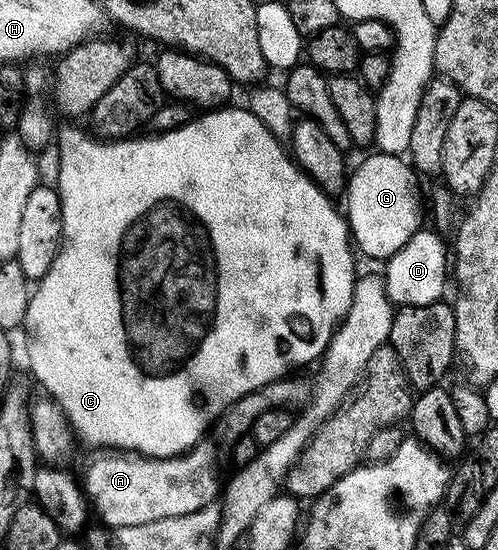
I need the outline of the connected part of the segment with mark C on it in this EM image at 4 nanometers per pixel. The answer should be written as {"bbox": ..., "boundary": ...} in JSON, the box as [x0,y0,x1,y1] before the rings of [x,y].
{"bbox":[23,106,358,458],"boundary":[[[222,106],[216,110],[206,111],[198,115],[187,126],[179,130],[162,132],[160,134],[145,134],[140,138],[126,138],[124,140],[103,140],[96,135],[84,132],[81,128],[65,128],[56,133],[55,148],[61,151],[61,157],[57,160],[57,180],[55,187],[62,200],[63,210],[63,230],[61,231],[61,248],[57,251],[55,262],[51,270],[41,280],[36,281],[29,297],[27,314],[23,325],[23,333],[29,339],[29,368],[33,371],[33,376],[45,387],[44,395],[63,410],[63,414],[69,420],[69,426],[73,429],[74,437],[85,444],[90,444],[93,450],[120,450],[123,452],[137,452],[141,456],[154,456],[155,458],[167,458],[168,456],[178,456],[183,454],[188,448],[194,448],[201,440],[201,437],[213,427],[223,413],[247,394],[267,386],[271,382],[288,377],[293,367],[301,368],[304,364],[309,364],[313,359],[316,361],[325,353],[325,348],[329,344],[333,333],[338,324],[348,312],[351,306],[353,287],[358,281],[358,273],[353,273],[353,256],[355,248],[351,243],[349,225],[346,217],[333,209],[334,201],[325,195],[325,192],[312,178],[306,176],[297,167],[292,155],[283,147],[283,144],[275,139],[269,132],[267,126],[263,124],[249,111],[248,107],[233,108],[234,106]]]}

